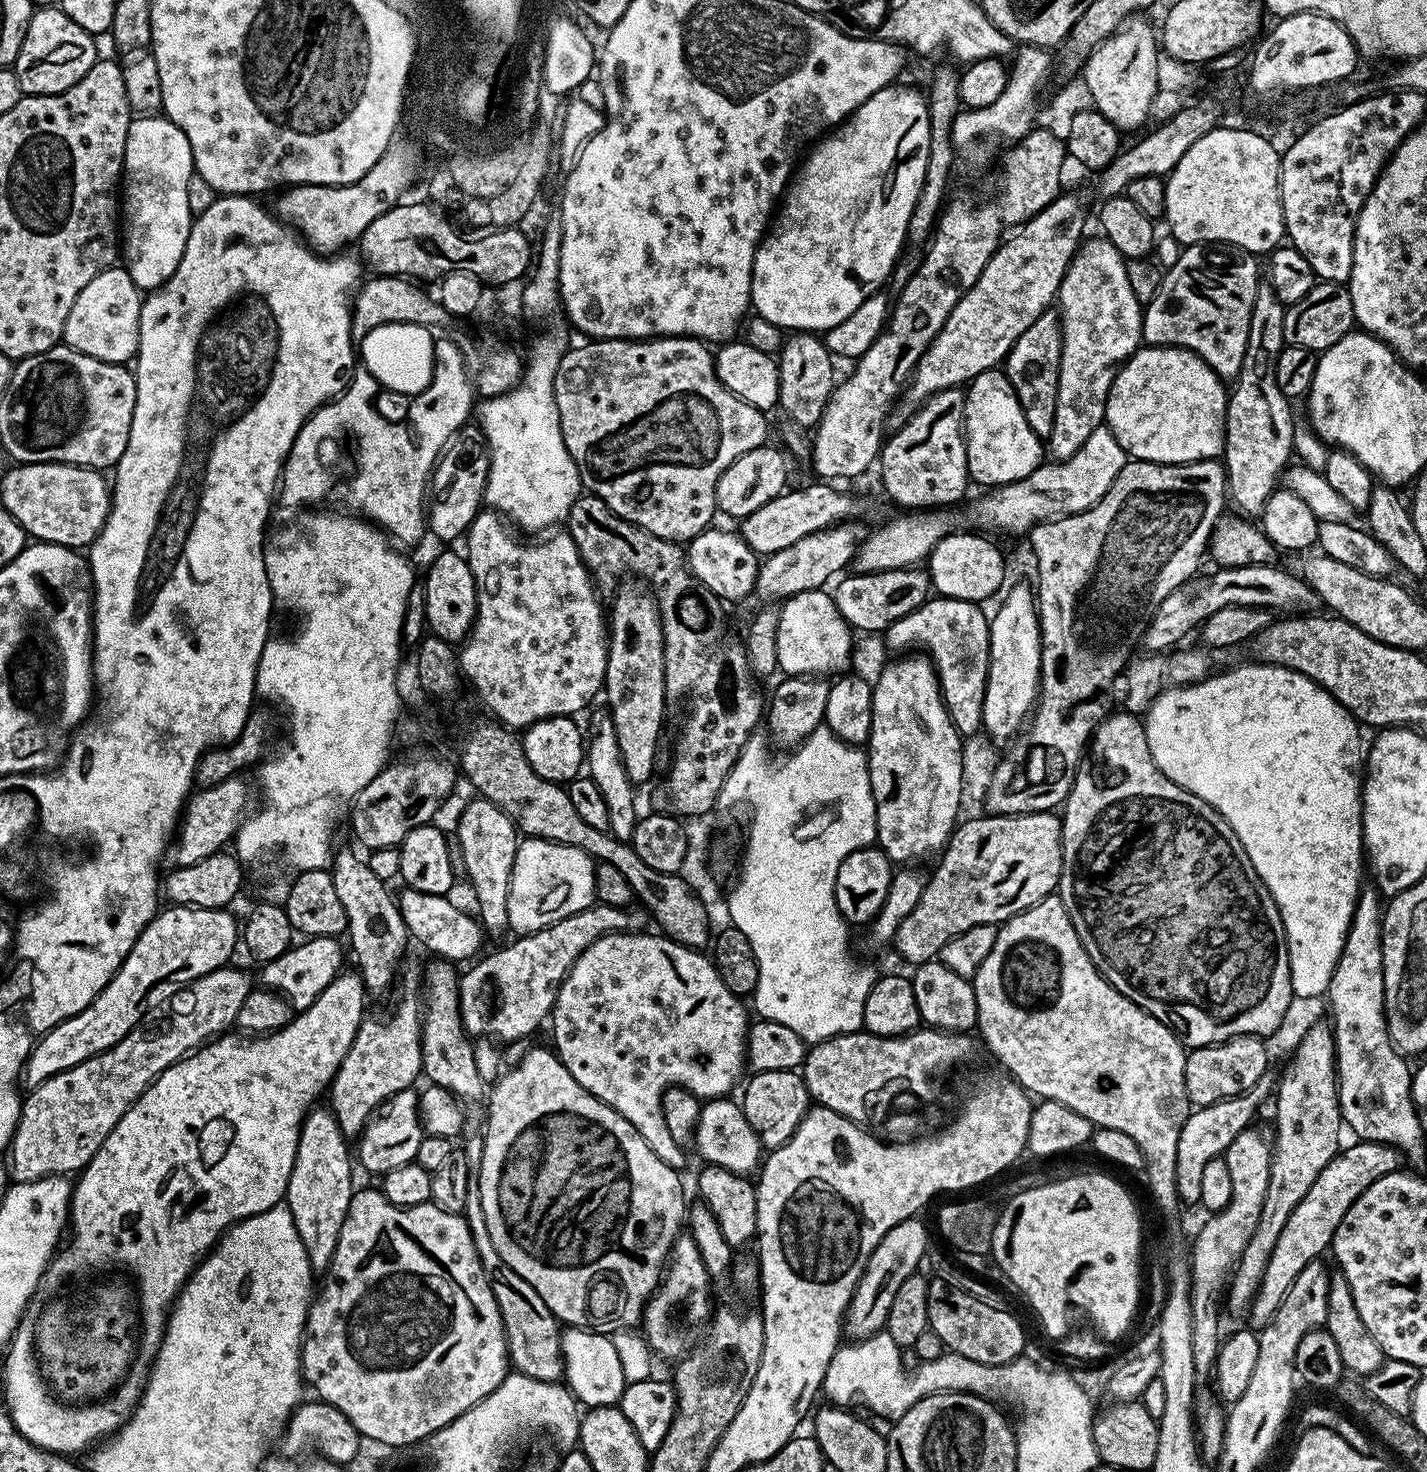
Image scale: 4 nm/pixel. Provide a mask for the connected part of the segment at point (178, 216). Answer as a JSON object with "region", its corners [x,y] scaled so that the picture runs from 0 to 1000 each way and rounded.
{"region":[[[98,77],[90,86],[87,116],[85,118],[85,179],[91,189],[99,197],[109,197],[114,194],[125,183],[130,162],[133,162],[135,146],[130,137],[130,126],[136,119],[133,96],[125,86],[114,77]]]}

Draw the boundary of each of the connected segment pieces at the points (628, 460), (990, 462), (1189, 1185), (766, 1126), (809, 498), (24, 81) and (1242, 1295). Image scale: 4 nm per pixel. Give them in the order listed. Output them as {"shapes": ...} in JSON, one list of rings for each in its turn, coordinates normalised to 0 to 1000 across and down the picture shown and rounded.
{"shapes":[[[[460,228],[453,231],[416,231],[413,230],[412,234],[406,234],[399,236],[397,240],[394,243],[394,246],[391,246],[391,251],[388,254],[388,270],[391,276],[391,287],[394,289],[394,298],[397,300],[397,306],[399,308],[399,311],[402,311],[402,314],[405,317],[405,322],[406,323],[406,328],[414,336],[422,338],[422,341],[425,341],[425,344],[430,349],[433,349],[433,352],[439,352],[439,355],[441,355],[444,357],[447,357],[450,360],[453,360],[456,363],[458,363],[465,367],[469,367],[473,370],[479,370],[480,368],[485,368],[486,365],[492,363],[500,355],[499,353],[503,351],[502,344],[502,331],[503,330],[503,325],[506,325],[506,322],[509,319],[509,317],[512,317],[512,314],[514,314],[517,311],[520,311],[520,308],[526,308],[526,306],[536,304],[538,296],[538,285],[533,278],[529,277],[523,274],[520,270],[517,270],[512,265],[509,265],[509,262],[506,262],[506,260],[502,253],[502,245],[500,239],[494,232],[488,230],[487,228]]],[[[700,249],[685,254],[678,262],[676,267],[676,302],[678,312],[678,323],[682,327],[690,330],[710,329],[711,326],[718,326],[720,323],[728,318],[733,310],[733,304],[730,297],[722,292],[722,287],[719,287],[719,281],[711,268],[711,262],[706,255]]],[[[887,730],[882,732],[882,735],[875,742],[870,745],[859,746],[851,749],[844,753],[838,753],[833,755],[831,762],[828,765],[828,770],[826,770],[826,789],[824,790],[824,802],[826,811],[830,819],[841,818],[842,811],[842,798],[846,791],[853,787],[857,786],[858,782],[870,770],[870,768],[878,763],[880,758],[880,752],[886,747],[891,745],[893,742],[893,734]]],[[[537,727],[525,730],[523,734],[521,737],[521,747],[520,747],[523,762],[526,762],[526,768],[531,770],[533,781],[547,780],[556,770],[556,768],[559,768],[568,752],[563,730],[558,727]]],[[[580,327],[566,329],[564,332],[550,333],[542,338],[537,344],[531,344],[528,349],[521,351],[518,354],[517,361],[519,365],[533,378],[540,375],[551,374],[551,371],[556,371],[565,363],[570,363],[573,360],[583,359],[585,356],[599,354],[605,352],[608,348],[608,342],[603,337],[596,337],[594,334],[588,334],[588,331]]],[[[41,4],[26,5],[22,9],[10,48],[14,62],[18,65],[41,64],[55,56],[69,40],[65,22],[57,20]]],[[[930,695],[922,696],[908,709],[905,721],[900,726],[900,732],[896,734],[893,742],[894,747],[894,772],[891,778],[890,789],[890,806],[887,806],[887,817],[884,817],[884,825],[882,825],[882,833],[870,849],[870,855],[863,862],[859,873],[859,891],[863,894],[875,893],[880,877],[886,870],[887,860],[893,852],[893,846],[901,827],[907,825],[907,819],[915,814],[915,808],[921,806],[921,800],[926,798],[928,793],[940,782],[939,740],[936,732],[936,711],[933,698]]]]}

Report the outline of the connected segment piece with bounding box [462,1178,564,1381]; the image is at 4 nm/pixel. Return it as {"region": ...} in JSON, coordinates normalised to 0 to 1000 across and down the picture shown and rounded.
{"region":[[[332,800],[329,803],[324,825],[329,833],[331,843],[339,861],[339,865],[342,867],[346,885],[349,885],[349,890],[353,899],[353,908],[356,912],[355,922],[358,929],[371,936],[392,938],[395,933],[395,921],[392,916],[393,900],[390,893],[383,887],[383,885],[377,882],[377,876],[374,876],[374,874],[371,874],[369,868],[360,865],[360,863],[357,863],[357,860],[352,857],[352,852],[346,849],[343,836],[341,834],[341,825],[338,825],[336,801]]]}

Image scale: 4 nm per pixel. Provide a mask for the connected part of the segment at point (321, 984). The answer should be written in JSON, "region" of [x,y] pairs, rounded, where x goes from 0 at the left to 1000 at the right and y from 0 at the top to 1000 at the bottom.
{"region":[[[217,636],[211,638],[205,641],[202,646],[195,651],[187,653],[183,657],[185,658],[183,659],[182,663],[181,660],[181,668],[191,674],[196,674],[205,685],[217,685],[220,678],[226,675],[226,673],[228,673],[228,670],[231,670],[231,667],[234,667],[242,657],[242,644],[238,641],[239,639],[234,636]]]}

